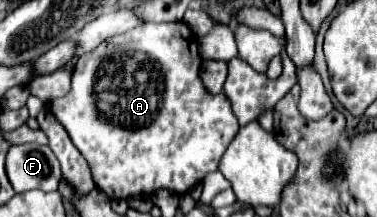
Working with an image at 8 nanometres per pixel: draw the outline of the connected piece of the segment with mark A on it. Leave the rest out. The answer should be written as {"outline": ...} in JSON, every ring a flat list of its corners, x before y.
{"outline":[[145,23,135,27,135,31,127,31,119,37,109,39,107,43,99,45,95,51,83,55,77,65,75,65,75,73,73,73,73,85,71,91,65,97,53,99,51,101,51,111,53,115,59,119,59,123,67,129,73,145,81,151,81,155,87,159,91,173,93,173,93,181,97,185,97,189,101,189,109,199,129,199,133,195,151,195,157,189,169,189,175,193,187,193,191,191,207,173,215,171,219,165,219,159,223,155,223,151,227,149,227,145,231,143,231,139,237,135,239,131,239,123,233,115,231,103,229,99,219,93,219,95,211,95,205,91,201,79,199,79,199,67,201,67,201,55,199,55,199,43,197,37,193,35,193,31,185,25,185,23]]}

